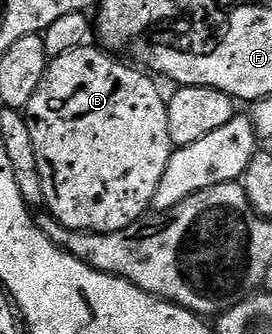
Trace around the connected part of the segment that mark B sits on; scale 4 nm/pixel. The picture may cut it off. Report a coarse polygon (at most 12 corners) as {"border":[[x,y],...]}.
{"border":[[92,44],[26,108],[44,206],[149,213],[174,147],[157,79]]}

